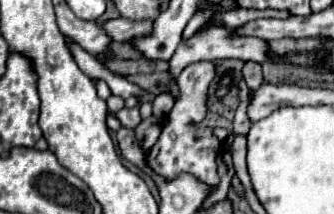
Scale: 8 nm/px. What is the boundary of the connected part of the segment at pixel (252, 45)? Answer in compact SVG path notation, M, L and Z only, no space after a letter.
M213 25L213 27L205 27L201 31L197 31L191 39L187 41L181 41L175 55L171 57L169 61L169 77L175 81L179 77L179 73L183 71L183 67L191 65L193 61L211 61L211 59L243 59L243 61L269 61L269 55L267 55L267 41L263 39L257 39L257 37L237 37L233 35L227 27L219 27L219 25Z

